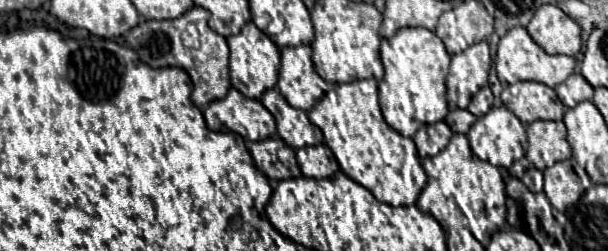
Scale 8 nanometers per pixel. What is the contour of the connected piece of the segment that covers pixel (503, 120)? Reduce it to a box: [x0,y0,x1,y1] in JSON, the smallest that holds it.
[468,106,526,168]

